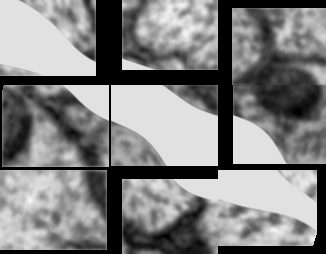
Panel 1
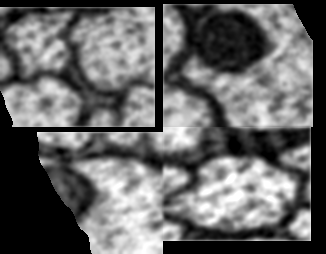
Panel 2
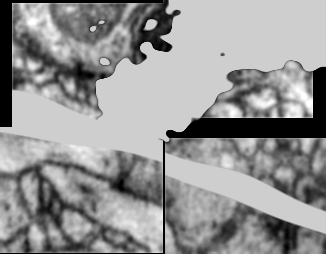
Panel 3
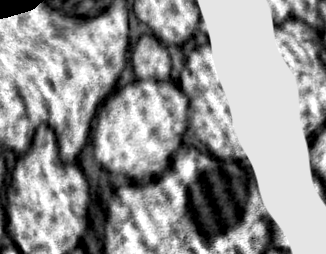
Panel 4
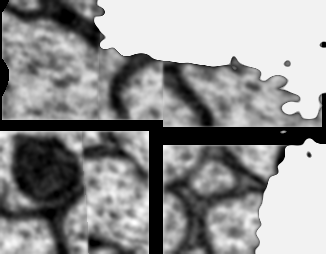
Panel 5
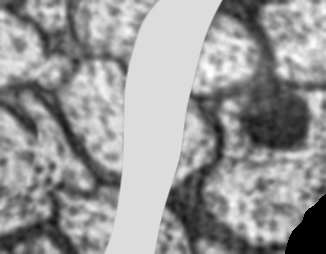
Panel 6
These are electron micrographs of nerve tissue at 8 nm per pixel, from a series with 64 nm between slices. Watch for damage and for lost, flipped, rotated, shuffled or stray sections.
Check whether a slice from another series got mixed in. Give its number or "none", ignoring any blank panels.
3

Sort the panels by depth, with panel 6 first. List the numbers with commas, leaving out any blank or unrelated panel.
6, 1, 2, 5, 4

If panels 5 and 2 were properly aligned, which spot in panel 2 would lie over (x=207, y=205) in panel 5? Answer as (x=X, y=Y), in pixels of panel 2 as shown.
(x=84, y=104)

